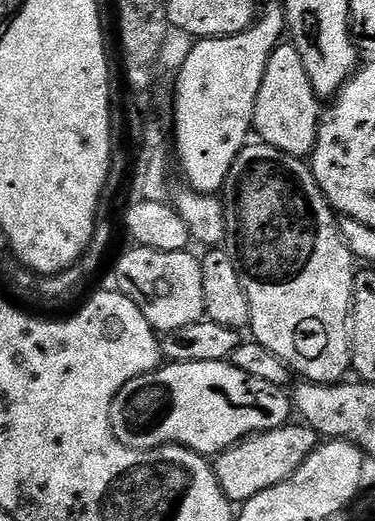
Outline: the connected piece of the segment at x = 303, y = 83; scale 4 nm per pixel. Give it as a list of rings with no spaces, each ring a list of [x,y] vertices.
[[[291,43],[278,45],[267,63],[267,71],[263,75],[263,83],[259,87],[259,95],[253,112],[253,133],[261,136],[258,138],[264,144],[275,147],[281,153],[305,159],[312,154],[317,142],[322,112],[322,102],[319,100],[317,92],[311,87],[311,79],[307,79],[307,67],[303,67],[303,59],[299,55],[299,51]]]

